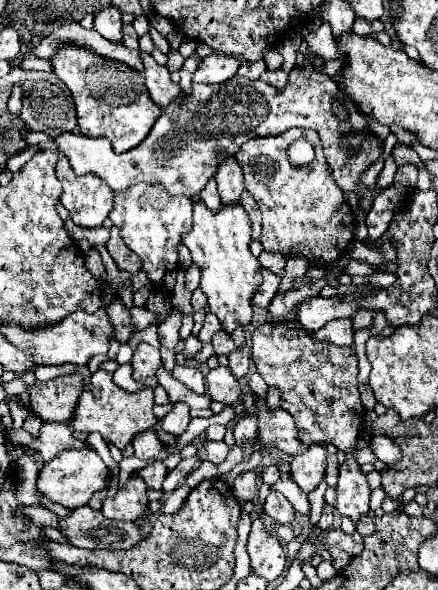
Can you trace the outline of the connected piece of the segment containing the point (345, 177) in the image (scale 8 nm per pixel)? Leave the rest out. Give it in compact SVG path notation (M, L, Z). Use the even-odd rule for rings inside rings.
M296 67L290 71L290 79L288 85L284 89L276 89L270 83L264 81L248 81L246 77L232 77L224 83L214 83L214 85L206 85L206 83L194 83L192 85L192 95L184 101L184 105L170 105L154 123L152 131L148 133L148 137L134 149L126 151L126 153L114 153L110 147L110 141L104 137L84 137L80 133L62 133L60 137L54 137L52 143L58 147L60 153L64 153L74 169L76 175L84 175L84 173L96 173L98 177L102 177L112 191L120 191L126 189L138 181L146 181L146 183L154 183L160 181L164 183L166 191L172 195L186 195L186 197L196 197L208 183L208 177L212 177L216 173L218 167L218 157L214 153L218 151L226 151L228 155L234 155L236 149L240 149L240 145L252 137L270 137L270 135L280 135L290 127L308 127L314 129L324 145L324 153L326 153L326 161L332 165L332 175L338 183L338 187L348 193L356 193L358 195L358 185L362 185L362 175L378 161L382 159L382 141L372 135L366 133L368 127L368 117L358 109L358 105L344 95L336 81L320 71L314 71L310 67ZM334 101L342 103L344 109L354 109L346 115L346 119L336 117L332 105ZM354 133L366 133L364 141L350 151L348 145L348 135Z

